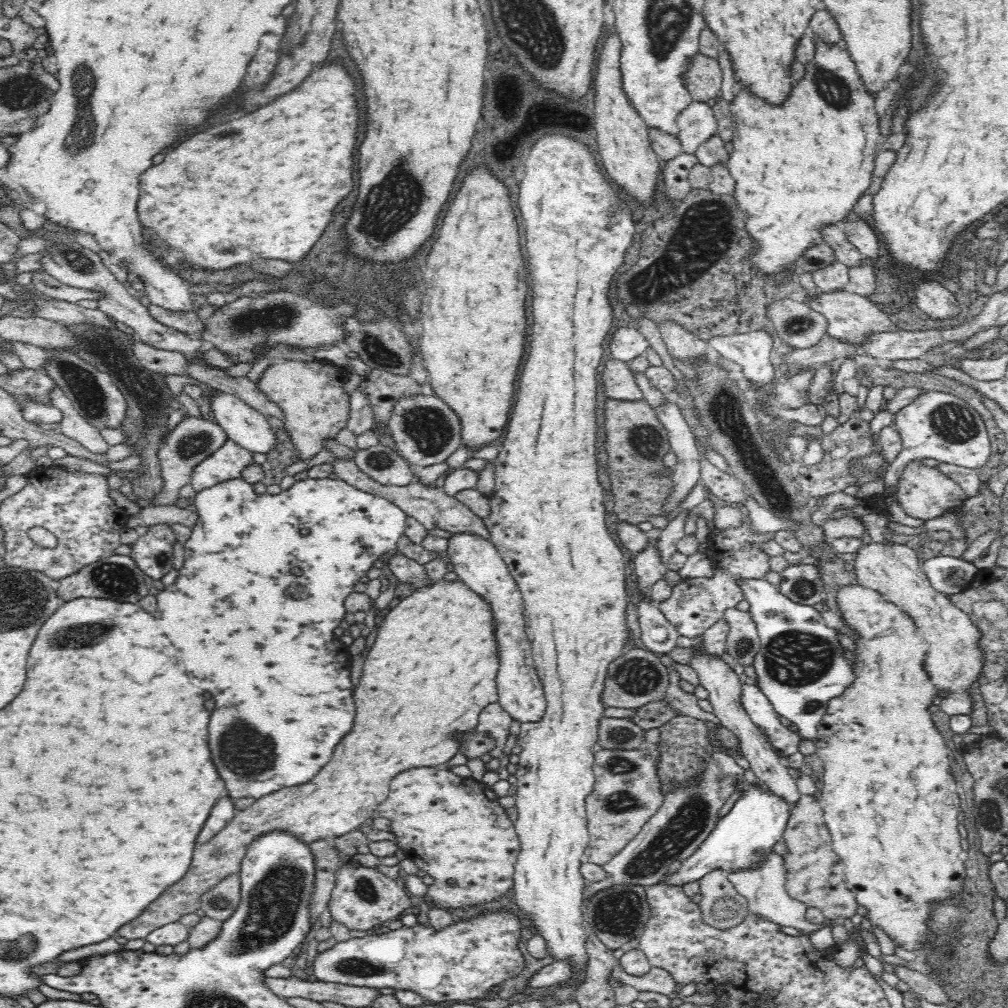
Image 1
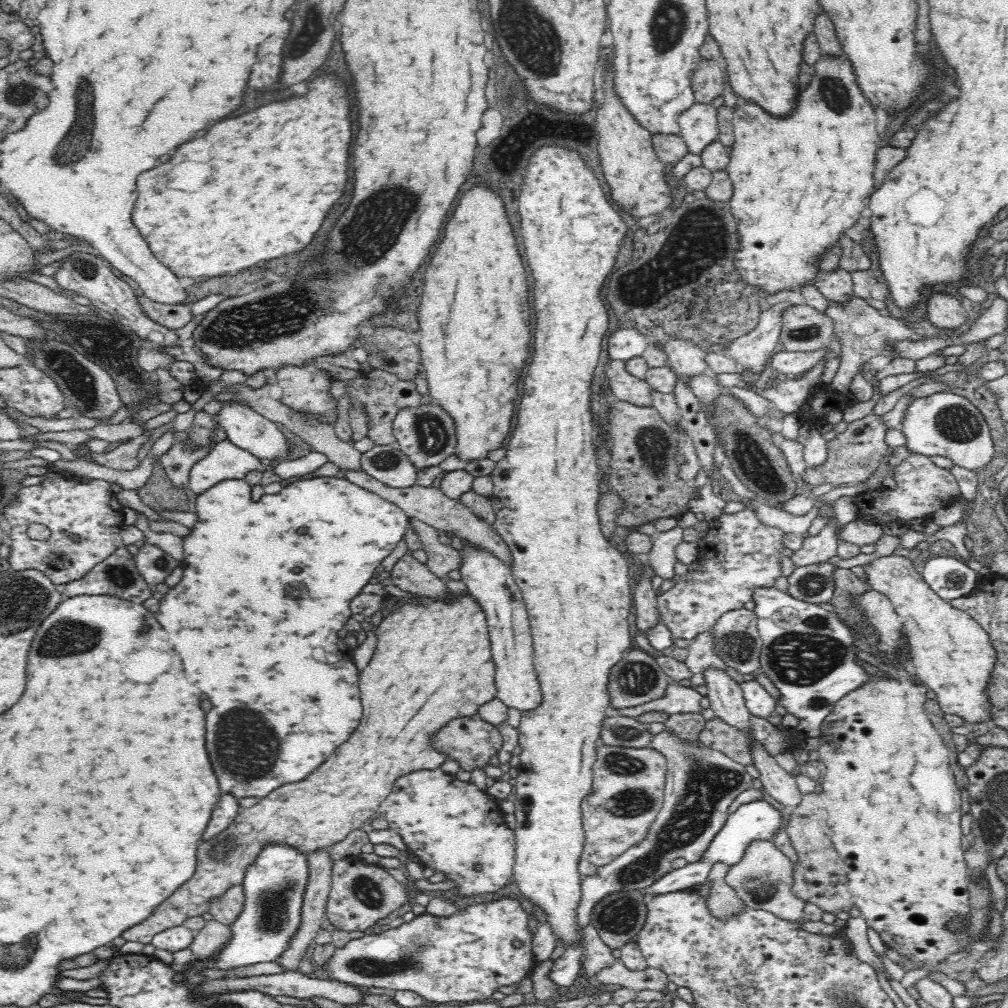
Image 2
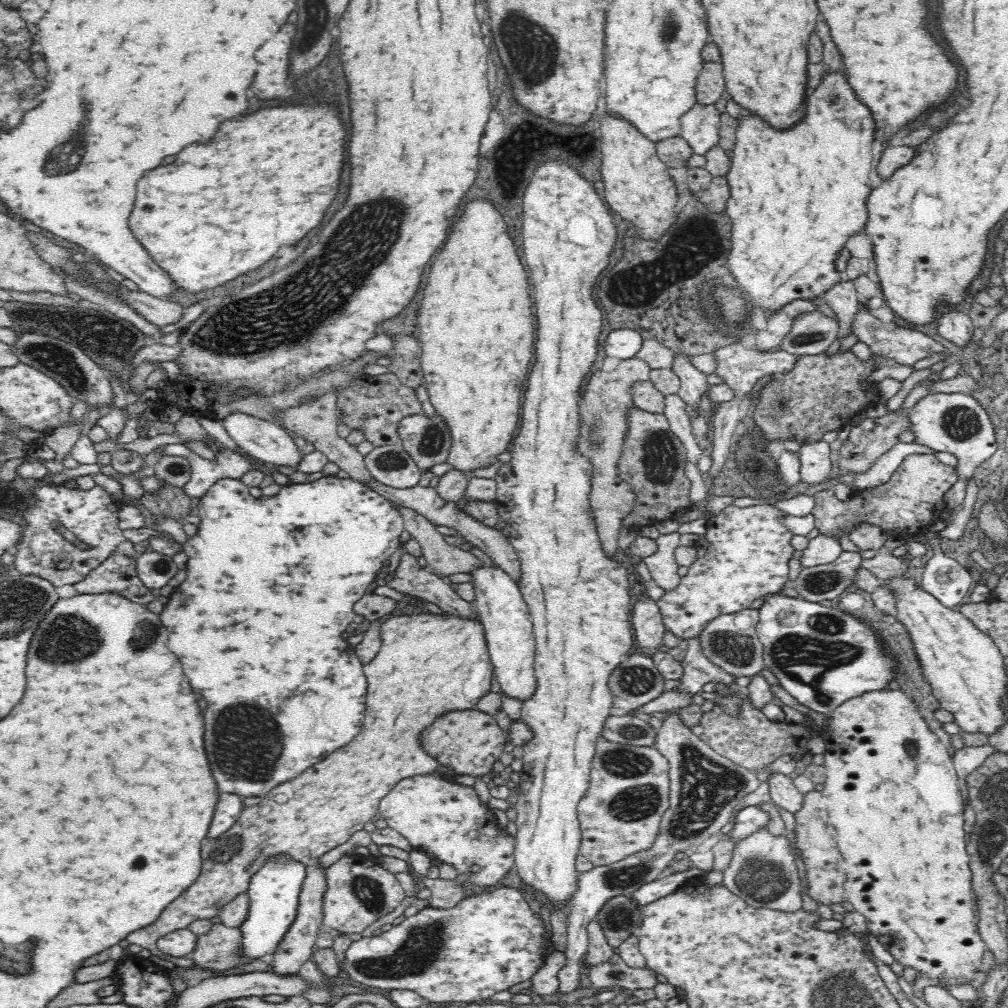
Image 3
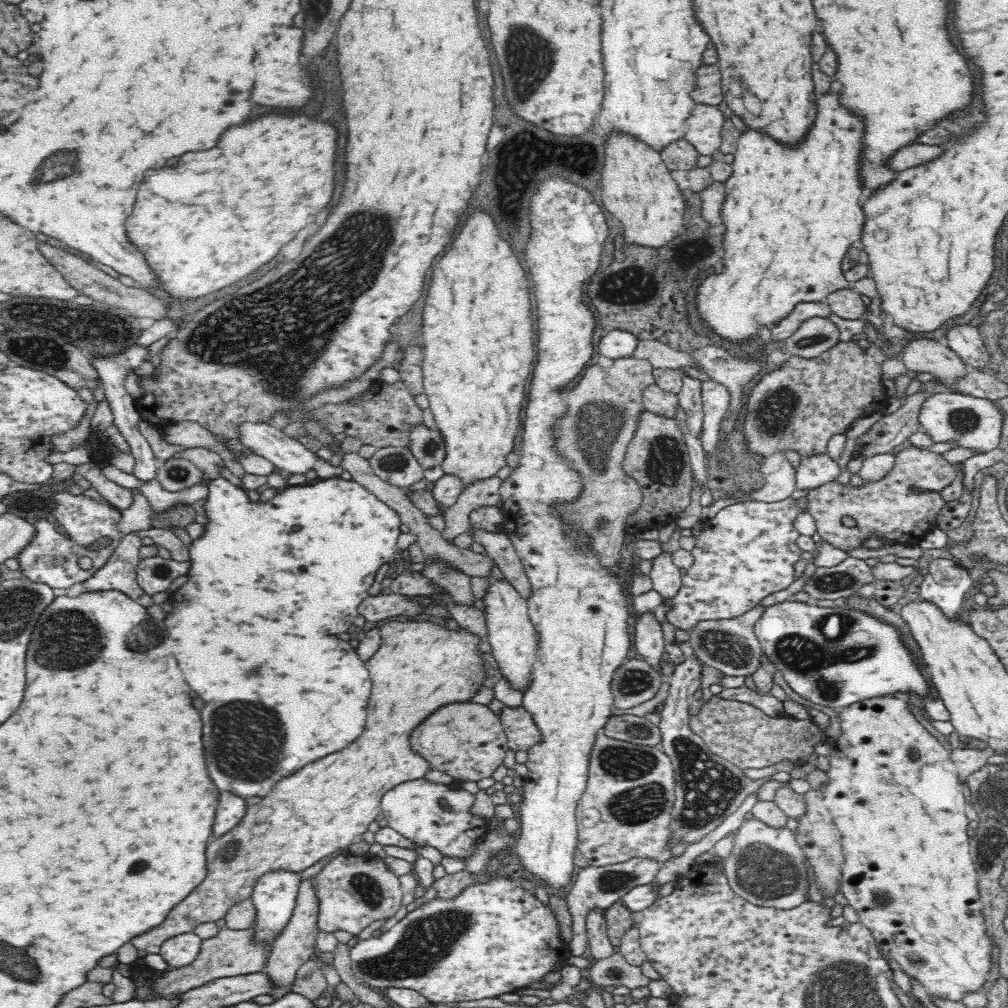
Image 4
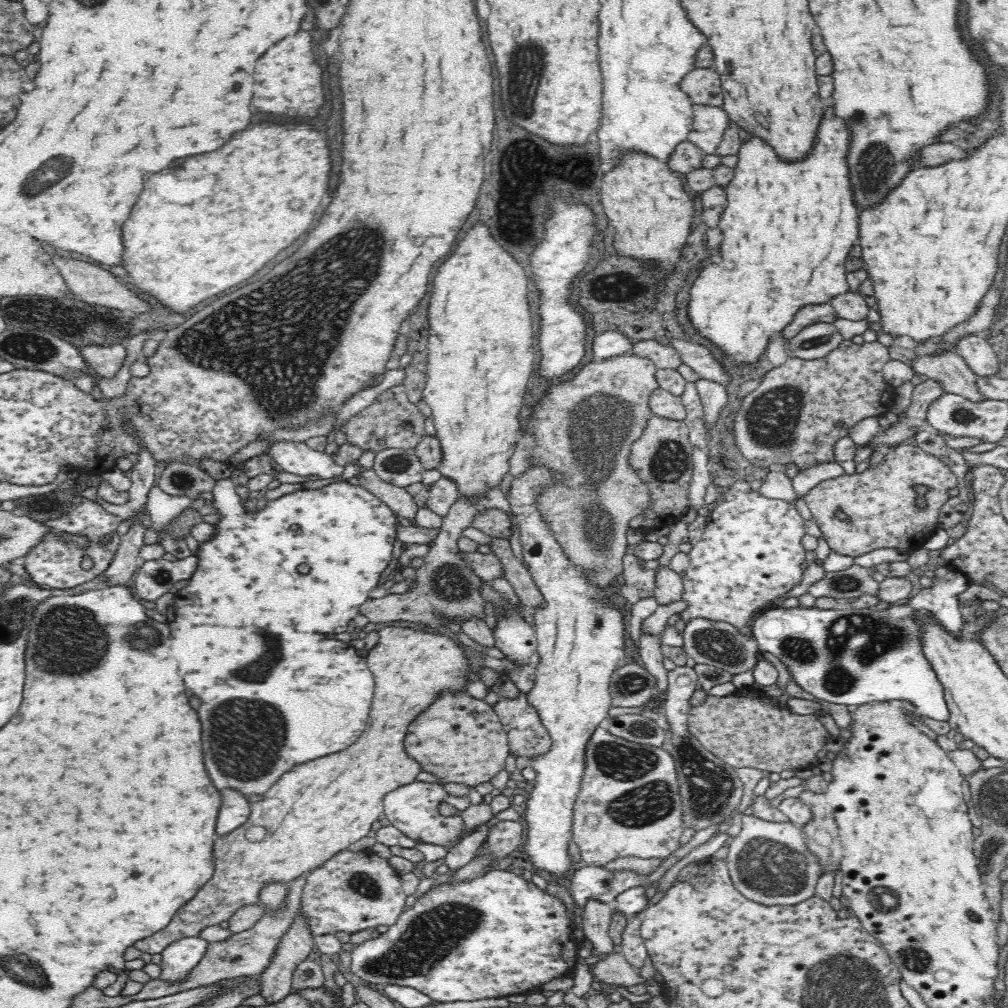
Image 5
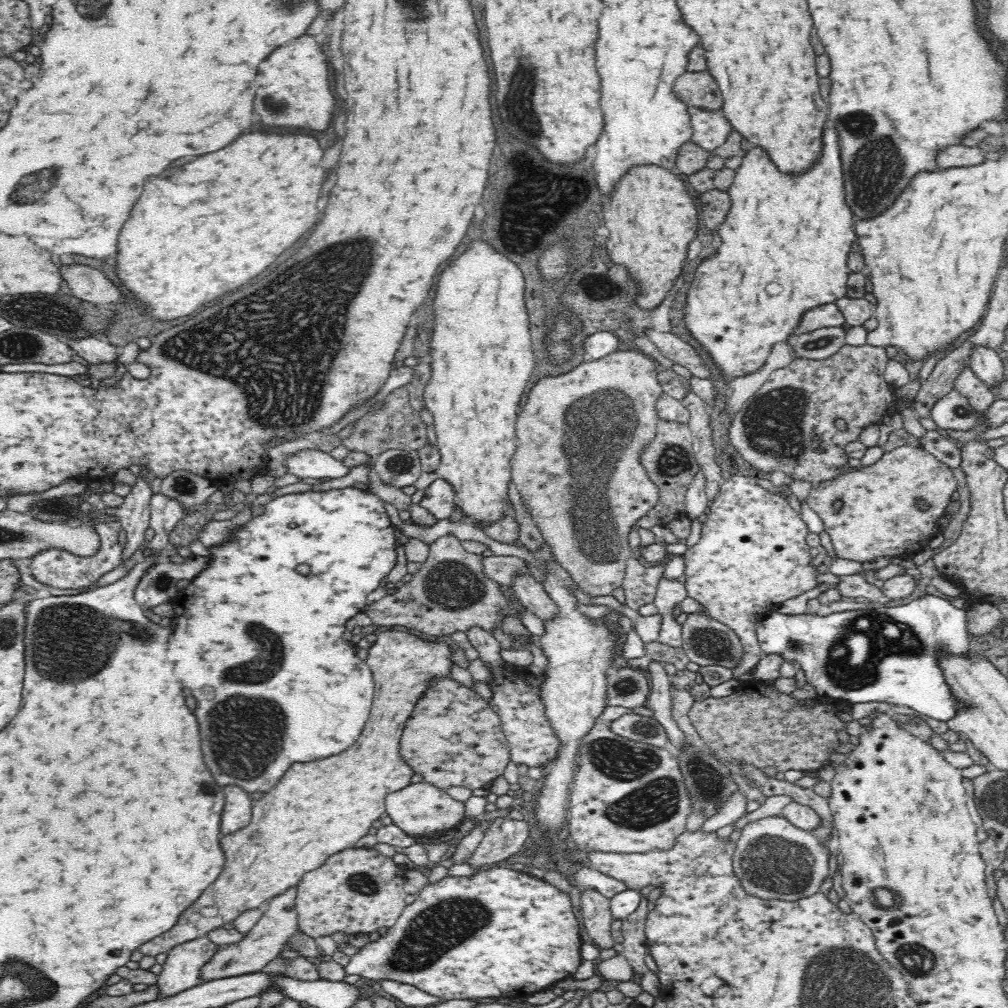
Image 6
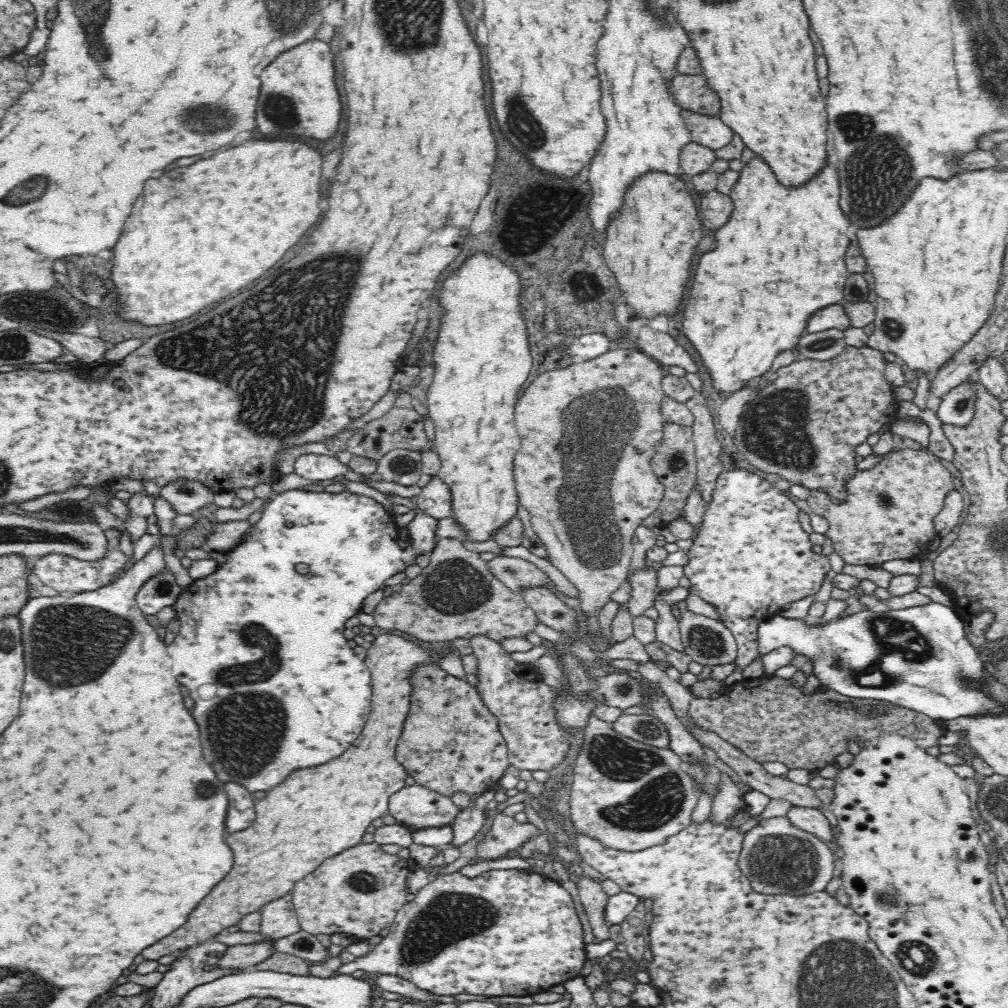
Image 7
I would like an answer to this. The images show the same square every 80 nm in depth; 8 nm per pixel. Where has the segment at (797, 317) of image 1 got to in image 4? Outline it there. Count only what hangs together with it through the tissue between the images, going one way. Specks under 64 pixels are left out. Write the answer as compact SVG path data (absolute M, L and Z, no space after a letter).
M814 316L802 321L796 332L785 340L788 356L817 358L839 342L838 326L828 317Z

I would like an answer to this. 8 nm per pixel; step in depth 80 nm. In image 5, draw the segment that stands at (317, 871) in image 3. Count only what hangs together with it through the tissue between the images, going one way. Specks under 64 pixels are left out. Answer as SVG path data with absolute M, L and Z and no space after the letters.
M298 908L292 924L280 936L270 965L258 976L261 979L260 994L267 1004L280 1002L292 993L292 975L307 960L314 948L314 934L309 930L309 916Z

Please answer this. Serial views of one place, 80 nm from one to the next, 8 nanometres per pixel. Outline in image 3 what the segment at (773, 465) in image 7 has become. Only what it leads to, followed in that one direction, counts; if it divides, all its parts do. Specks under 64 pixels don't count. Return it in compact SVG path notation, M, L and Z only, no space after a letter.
M850 351L844 352L844 354L836 354L832 358L826 358L822 353L815 356L802 356L792 372L776 377L774 382L770 382L760 392L760 400L758 400L756 409L751 411L751 415L754 417L756 425L760 426L763 436L769 441L773 438L784 440L792 434L799 443L820 440L824 432L839 429L842 425L849 423L851 417L877 401L877 388L869 384L860 386L859 382L866 380L874 370L875 368L870 361L864 364Z

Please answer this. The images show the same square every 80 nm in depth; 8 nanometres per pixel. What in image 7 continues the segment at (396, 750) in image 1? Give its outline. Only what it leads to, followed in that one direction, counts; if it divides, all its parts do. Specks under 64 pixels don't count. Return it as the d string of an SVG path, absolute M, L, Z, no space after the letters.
M395 632L381 634L375 638L371 647L367 649L366 660L364 660L368 668L370 668L370 672L372 672L372 690L374 690L374 694L372 694L372 714L370 714L370 718L366 720L366 726L364 726L364 730L362 730L360 738L358 738L358 740L356 740L356 742L354 742L354 744L352 744L352 746L350 746L350 748L348 748L348 750L346 750L340 758L336 758L336 760L332 760L332 762L326 762L324 766L314 766L312 770L296 770L296 774L290 774L290 776L288 776L288 778L286 778L280 786L276 786L274 790L267 790L264 798L255 800L254 823L249 828L240 830L239 832L228 836L228 846L230 846L230 850L232 850L232 854L234 854L234 863L232 868L230 868L230 872L228 872L225 878L221 882L218 882L216 887L202 901L199 902L198 906L192 910L192 914L188 916L188 920L186 920L180 928L168 934L168 936L160 938L160 940L158 940L158 942L154 942L148 950L144 950L144 952L142 952L142 956L145 959L158 961L158 959L162 956L178 954L179 951L188 949L188 946L194 946L194 944L204 942L204 940L208 940L208 938L212 939L214 934L223 932L225 928L228 928L228 926L238 924L240 918L246 916L246 914L260 911L266 903L272 902L275 899L284 897L286 894L291 893L296 885L296 882L302 880L306 874L310 874L312 871L317 870L328 858L331 858L336 854L341 854L344 850L361 844L362 837L365 833L371 831L372 822L375 819L383 818L384 815L388 813L388 809L385 807L388 802L388 798L390 798L390 796L392 796L392 794L394 794L397 790L406 786L406 778L408 778L409 774L396 758L396 745L403 729L402 724L404 724L410 710L411 696L413 693L413 674L417 671L417 668L422 665L438 665L438 667L440 667L440 659L441 656L438 656L436 652L431 651L426 647L422 647L422 645L418 645L402 636L396 635Z

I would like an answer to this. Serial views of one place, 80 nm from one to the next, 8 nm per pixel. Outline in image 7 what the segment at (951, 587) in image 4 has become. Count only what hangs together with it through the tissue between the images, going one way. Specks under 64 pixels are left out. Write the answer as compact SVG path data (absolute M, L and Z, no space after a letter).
M930 600L924 605L874 612L870 607L847 614L843 618L830 620L825 624L807 625L804 620L784 618L774 614L757 627L757 643L762 655L770 654L780 647L790 647L793 656L801 656L812 663L812 674L818 678L819 687L828 687L842 696L850 698L876 698L886 703L910 709L943 722L960 716L980 716L1000 712L996 701L982 691L964 687L960 678L984 674L984 665L978 657L979 649L966 637L965 621L955 607Z

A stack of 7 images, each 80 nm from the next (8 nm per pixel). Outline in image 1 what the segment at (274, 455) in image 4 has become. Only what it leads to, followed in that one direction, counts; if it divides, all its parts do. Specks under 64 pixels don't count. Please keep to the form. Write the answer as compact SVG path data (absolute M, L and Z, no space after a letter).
M214 388L212 390L202 394L200 403L210 406L216 422L226 431L229 440L251 453L269 452L276 444L276 434L270 429L266 417L241 398Z

